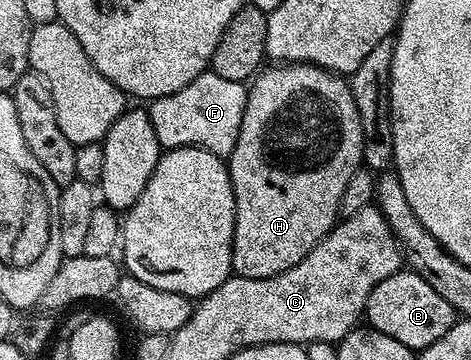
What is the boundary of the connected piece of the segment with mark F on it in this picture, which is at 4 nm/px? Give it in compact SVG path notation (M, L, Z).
M207 72L196 76L192 84L184 84L180 92L160 96L149 103L148 113L152 128L156 128L156 140L163 151L181 146L195 146L212 152L220 159L229 159L232 148L240 136L240 124L244 120L247 87L236 80L224 80Z

